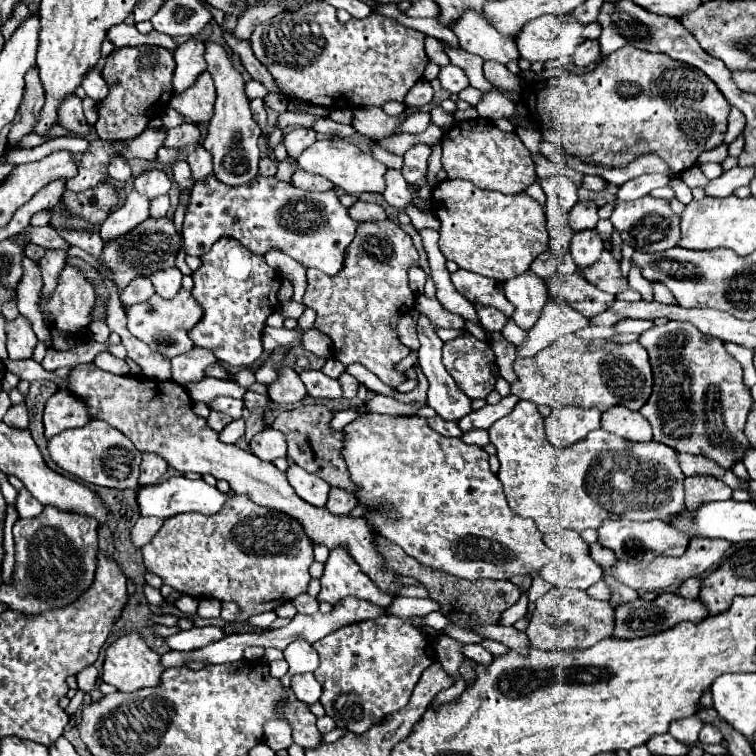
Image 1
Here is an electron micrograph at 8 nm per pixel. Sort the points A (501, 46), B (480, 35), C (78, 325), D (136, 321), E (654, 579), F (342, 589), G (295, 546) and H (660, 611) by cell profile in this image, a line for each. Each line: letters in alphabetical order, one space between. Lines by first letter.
A B
C
D
E
F
G
H

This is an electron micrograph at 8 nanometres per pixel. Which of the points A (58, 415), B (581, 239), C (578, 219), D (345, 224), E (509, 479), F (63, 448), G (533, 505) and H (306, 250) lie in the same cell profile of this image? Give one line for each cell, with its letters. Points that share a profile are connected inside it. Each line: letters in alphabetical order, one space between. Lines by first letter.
A
B
C
D H
E G
F

